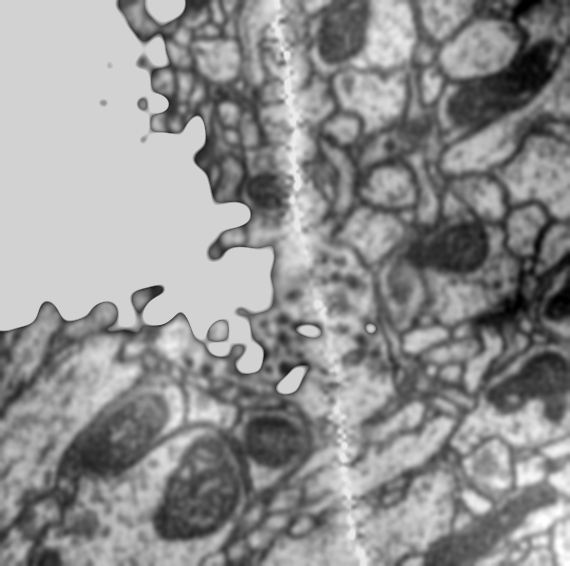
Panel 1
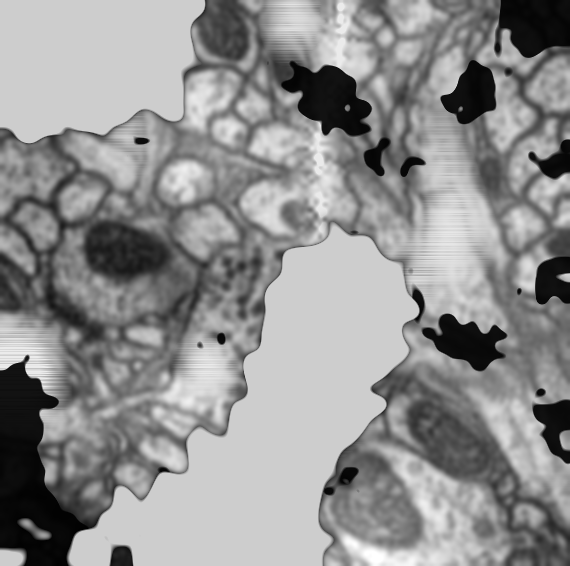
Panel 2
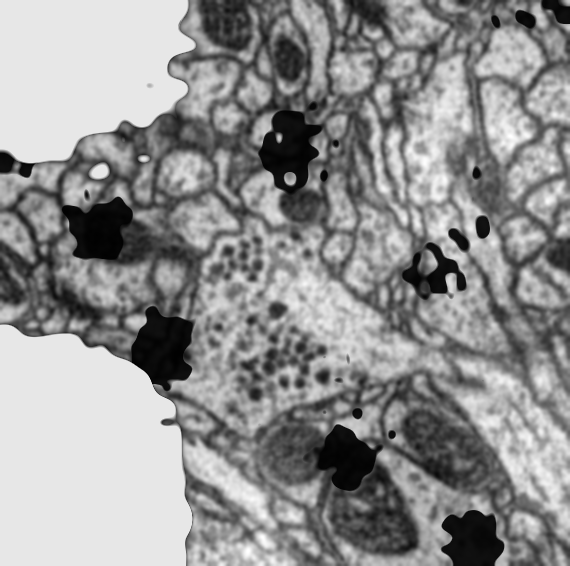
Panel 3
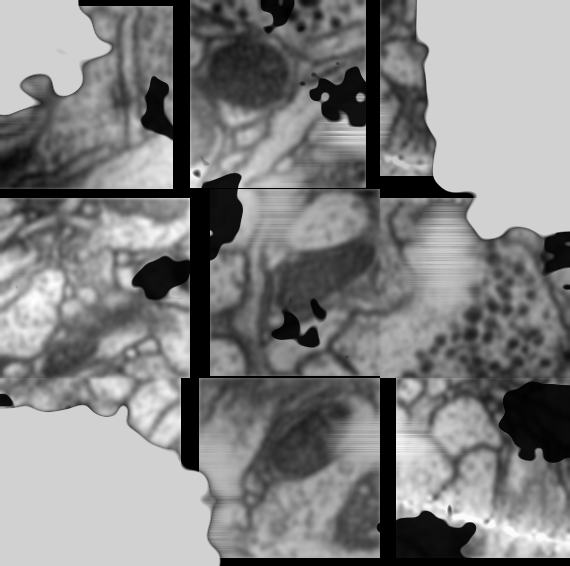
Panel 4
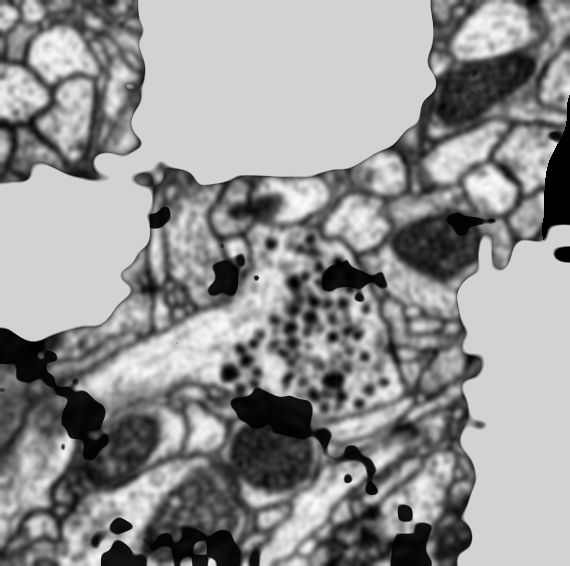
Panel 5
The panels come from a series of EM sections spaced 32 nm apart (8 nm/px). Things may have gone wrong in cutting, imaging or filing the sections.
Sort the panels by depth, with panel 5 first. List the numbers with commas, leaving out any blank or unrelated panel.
5, 4, 2, 3, 1

